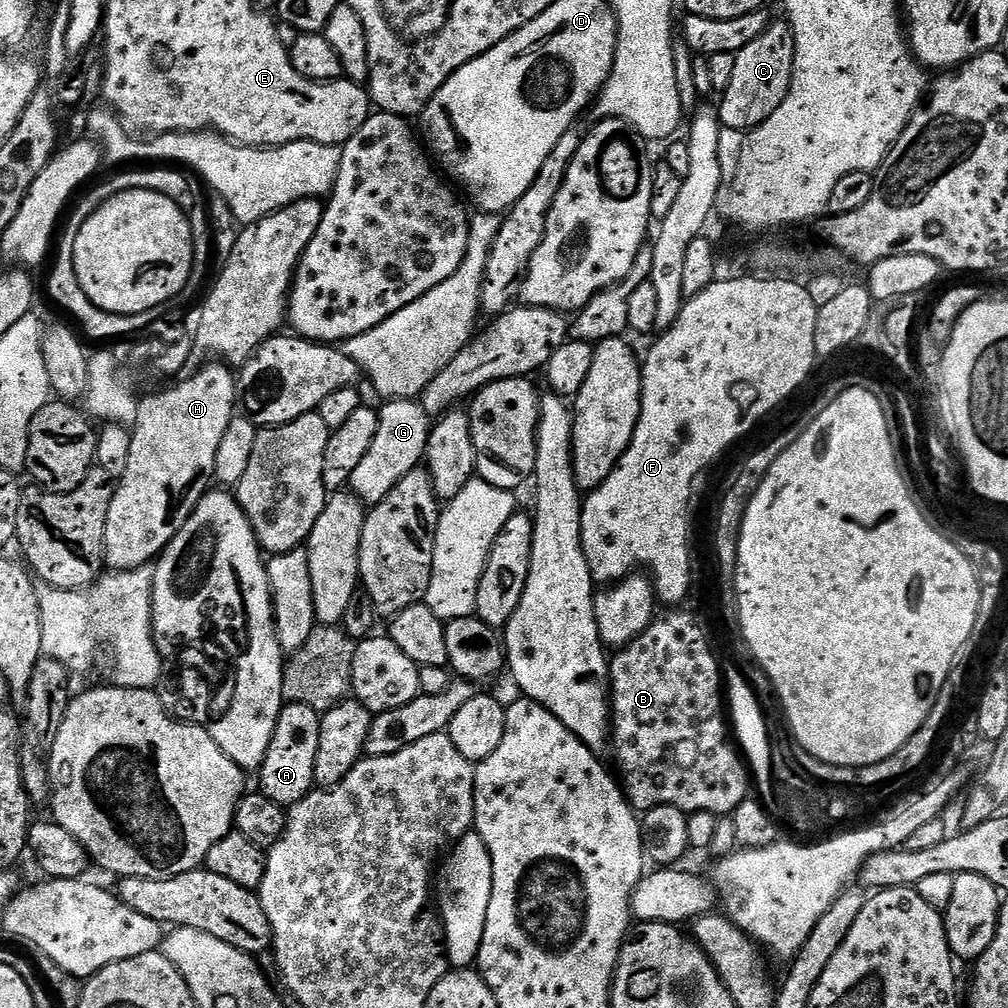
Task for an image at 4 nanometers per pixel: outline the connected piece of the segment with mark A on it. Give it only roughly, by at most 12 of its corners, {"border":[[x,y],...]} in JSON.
{"border":[[285,703],[258,788],[291,806],[313,791],[321,713]]}

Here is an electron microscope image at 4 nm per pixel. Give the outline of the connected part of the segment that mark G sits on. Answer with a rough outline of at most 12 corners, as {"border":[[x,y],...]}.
{"border":[[415,400],[379,409],[350,491],[382,502],[421,467],[430,417]]}

